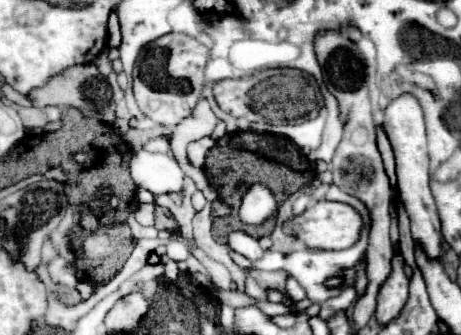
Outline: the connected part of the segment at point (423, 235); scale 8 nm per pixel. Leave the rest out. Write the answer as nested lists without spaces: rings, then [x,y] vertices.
[[[404,93],[390,101],[384,109],[384,123],[382,123],[386,137],[394,149],[396,157],[396,177],[400,183],[400,197],[406,203],[406,211],[412,223],[412,237],[422,245],[428,257],[438,259],[442,255],[442,231],[440,231],[440,217],[436,211],[434,197],[430,193],[430,171],[428,171],[428,149],[426,149],[426,131],[424,131],[424,117],[418,99],[410,93]]]

